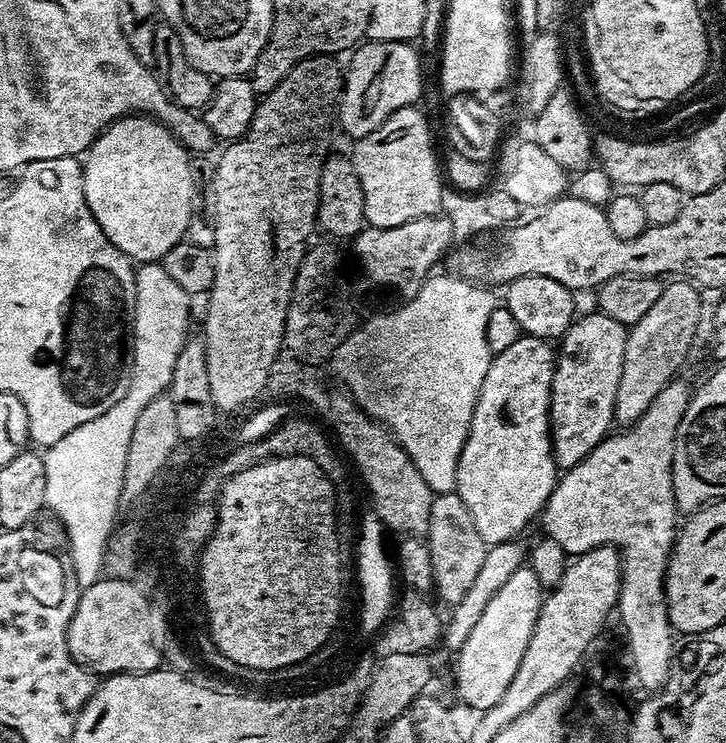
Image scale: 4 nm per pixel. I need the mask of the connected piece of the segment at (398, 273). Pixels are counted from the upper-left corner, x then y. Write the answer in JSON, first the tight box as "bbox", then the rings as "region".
{"bbox":[354,216,454,298],"region":[[[443,216],[442,218],[420,218],[416,222],[409,221],[406,225],[400,225],[391,230],[378,230],[375,226],[370,226],[354,239],[356,254],[362,263],[363,273],[377,285],[394,286],[400,292],[398,294],[402,298],[406,298],[413,295],[429,279],[431,272],[439,262],[440,256],[451,246],[454,235],[451,220],[448,216]]]}

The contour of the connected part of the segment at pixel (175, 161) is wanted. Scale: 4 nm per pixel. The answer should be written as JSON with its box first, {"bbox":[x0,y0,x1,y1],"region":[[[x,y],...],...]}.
{"bbox":[83,114,193,268],"region":[[[143,114],[124,116],[121,120],[112,121],[112,123],[97,136],[91,148],[89,148],[86,153],[86,159],[83,161],[83,165],[86,202],[90,206],[94,218],[98,222],[98,226],[102,226],[106,238],[110,238],[110,242],[114,242],[114,246],[118,246],[118,250],[125,252],[129,260],[133,262],[142,262],[145,268],[154,268],[163,265],[165,261],[167,261],[170,253],[176,249],[177,244],[185,239],[186,229],[188,227],[188,215],[190,215],[193,209],[192,191],[186,180],[186,170],[184,169],[185,161],[181,160],[179,153],[172,148],[172,143],[164,137],[163,133],[156,132],[155,129],[149,125],[148,120]]]}

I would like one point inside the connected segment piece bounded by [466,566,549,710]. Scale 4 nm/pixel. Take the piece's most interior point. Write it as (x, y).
(500, 644)

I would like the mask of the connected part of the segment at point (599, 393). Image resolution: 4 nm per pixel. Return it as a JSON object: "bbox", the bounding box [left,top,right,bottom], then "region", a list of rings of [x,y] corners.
{"bbox":[556,314,629,465],"region":[[[603,314],[588,320],[566,344],[566,355],[556,377],[556,443],[565,465],[585,461],[610,435],[610,410],[626,366],[629,325]]]}

